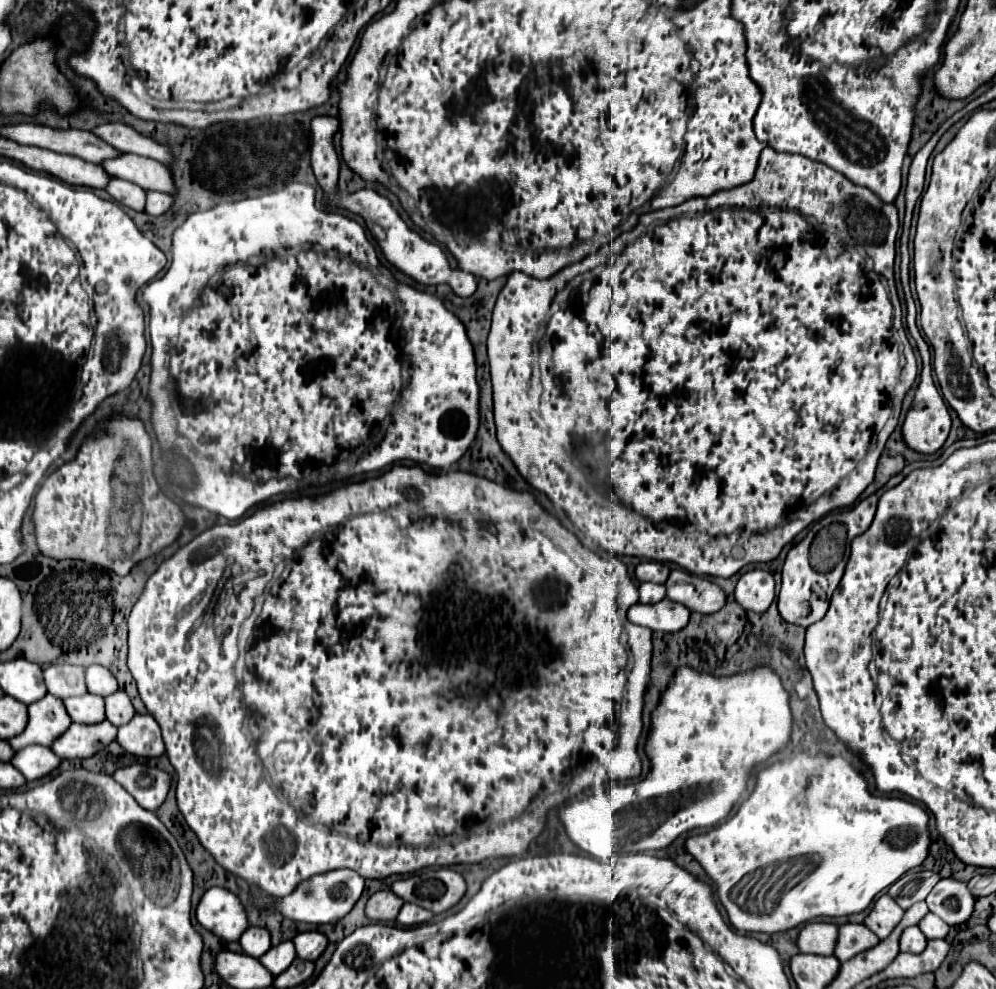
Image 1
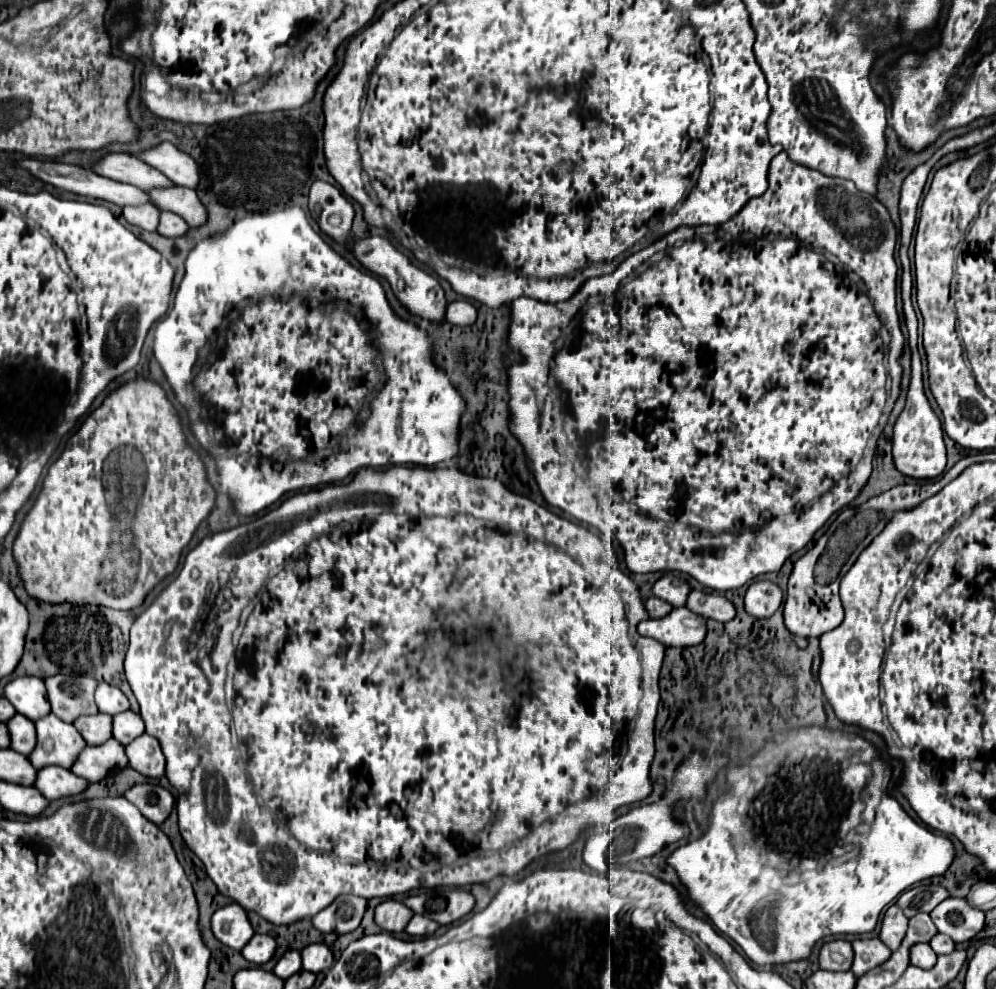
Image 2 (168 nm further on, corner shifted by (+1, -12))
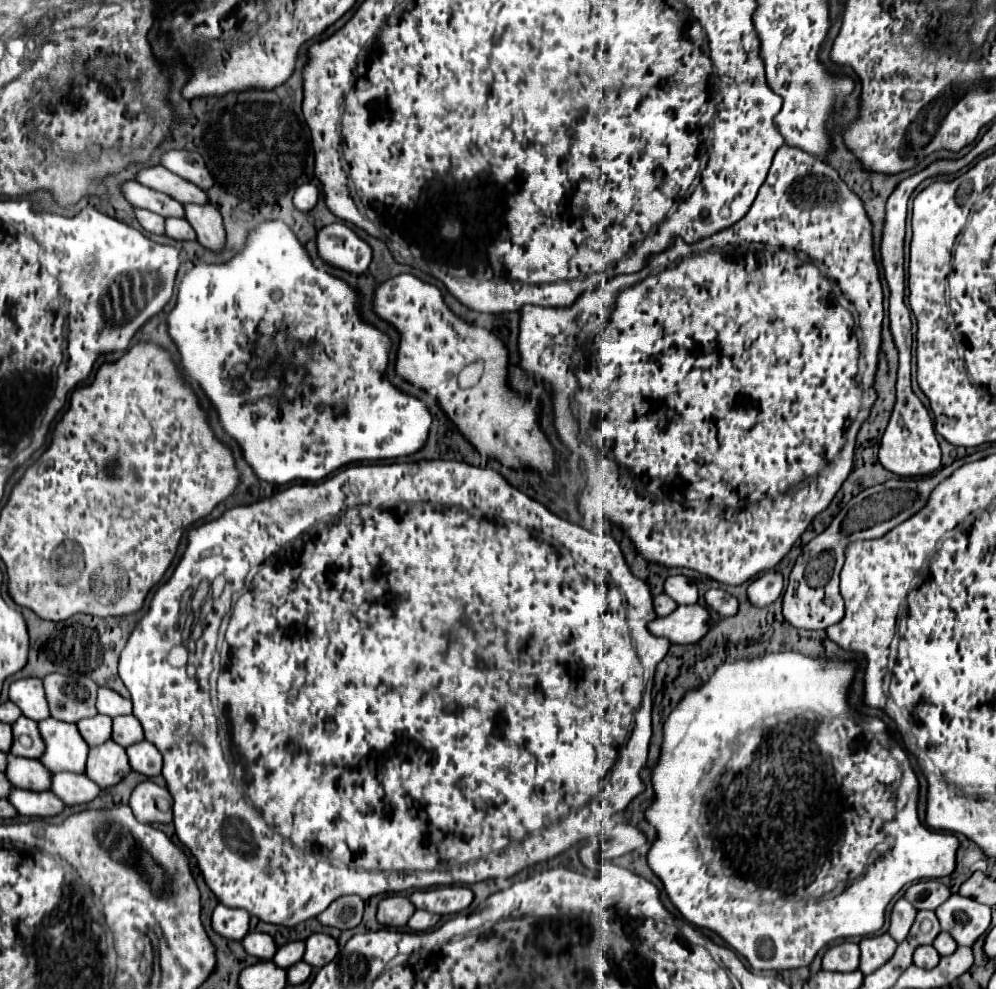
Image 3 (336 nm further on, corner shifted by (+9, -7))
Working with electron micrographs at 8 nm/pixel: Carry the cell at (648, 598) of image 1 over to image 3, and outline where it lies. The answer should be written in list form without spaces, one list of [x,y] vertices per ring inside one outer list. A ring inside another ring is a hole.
[[[666,593],[654,597],[654,609],[656,609],[658,617],[666,617],[666,615],[670,615],[676,607],[678,607],[678,603],[672,601],[672,597],[668,597]]]

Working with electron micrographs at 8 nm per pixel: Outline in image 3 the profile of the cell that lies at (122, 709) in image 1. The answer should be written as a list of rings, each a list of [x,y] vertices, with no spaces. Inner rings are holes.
[[[134,715],[116,717],[116,719],[114,719],[112,739],[114,739],[118,745],[122,745],[122,747],[128,747],[128,745],[134,745],[136,741],[142,741],[142,739],[144,739],[144,733],[142,733],[140,721],[138,721]]]

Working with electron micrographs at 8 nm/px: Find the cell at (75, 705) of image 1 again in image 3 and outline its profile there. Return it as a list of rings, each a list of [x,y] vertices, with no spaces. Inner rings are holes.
[[[106,715],[88,717],[88,719],[78,721],[78,729],[80,729],[80,735],[84,737],[84,741],[90,747],[96,747],[112,737],[112,719],[108,719]]]

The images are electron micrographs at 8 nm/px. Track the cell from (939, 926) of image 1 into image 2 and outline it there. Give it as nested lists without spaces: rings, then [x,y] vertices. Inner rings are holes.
[[[936,934],[936,936],[932,938],[930,946],[932,946],[932,950],[934,950],[936,954],[950,954],[950,952],[954,950],[952,938],[948,938],[948,936],[944,936],[944,934]]]

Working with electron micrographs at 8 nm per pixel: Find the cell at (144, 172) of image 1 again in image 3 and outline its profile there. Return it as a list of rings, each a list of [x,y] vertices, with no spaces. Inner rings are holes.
[[[184,205],[188,223],[196,229],[198,243],[210,251],[222,251],[226,241],[226,231],[220,213],[214,205]]]

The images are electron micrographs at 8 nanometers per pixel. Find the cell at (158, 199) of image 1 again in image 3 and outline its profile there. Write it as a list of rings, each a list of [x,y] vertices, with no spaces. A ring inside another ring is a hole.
[[[176,217],[166,219],[166,235],[172,239],[184,239],[184,241],[196,239],[196,231],[192,229],[192,225],[186,219],[176,219]]]

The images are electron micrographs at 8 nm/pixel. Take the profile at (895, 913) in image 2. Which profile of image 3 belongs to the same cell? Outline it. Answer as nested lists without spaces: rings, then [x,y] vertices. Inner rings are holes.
[[[900,899],[896,905],[894,905],[894,911],[892,911],[892,921],[890,921],[890,935],[896,937],[896,941],[904,941],[908,937],[908,931],[916,919],[916,913],[918,909],[908,903],[906,899]]]

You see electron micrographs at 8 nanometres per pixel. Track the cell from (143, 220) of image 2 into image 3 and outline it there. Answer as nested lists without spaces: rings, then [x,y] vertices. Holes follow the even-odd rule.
[[[136,209],[136,219],[140,221],[140,225],[146,231],[156,233],[156,235],[164,235],[164,217],[160,217],[152,211],[146,211],[146,209]]]

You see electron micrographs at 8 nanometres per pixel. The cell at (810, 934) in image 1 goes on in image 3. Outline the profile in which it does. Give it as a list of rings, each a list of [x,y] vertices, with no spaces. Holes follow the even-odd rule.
[[[842,943],[826,951],[822,959],[822,969],[824,971],[856,971],[860,965],[860,947],[858,943]]]

